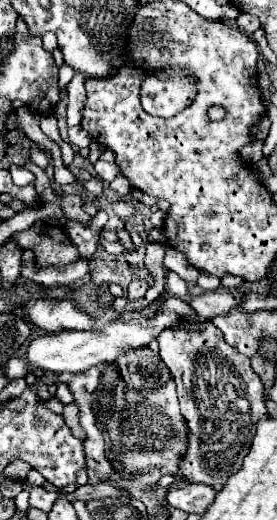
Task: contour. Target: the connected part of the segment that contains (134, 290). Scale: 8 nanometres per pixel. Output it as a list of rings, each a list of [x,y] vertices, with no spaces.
[[[132,280],[128,284],[128,300],[136,302],[136,300],[142,300],[146,296],[148,290],[148,282],[146,280]]]

